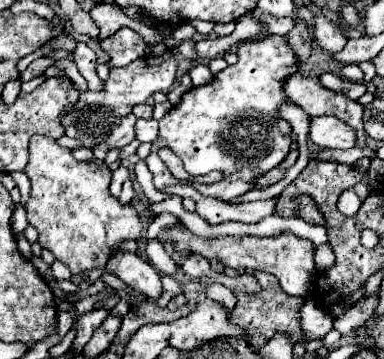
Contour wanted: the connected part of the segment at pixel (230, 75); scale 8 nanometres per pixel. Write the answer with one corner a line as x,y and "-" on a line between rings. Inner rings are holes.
267,35
259,41
247,41
237,47
237,65
229,65
217,73
207,85
189,89
181,101
159,121
161,133
153,141
147,157
147,167
153,173
155,189
179,185
177,179
163,167
157,157
161,147
171,147
185,163
187,173
203,175
213,169
225,173
225,179
213,185
195,183
195,189
205,197
231,201
253,189
253,183
265,171
277,167
289,153
291,125
279,119
277,107
287,99
283,79
297,71
297,59
285,37

